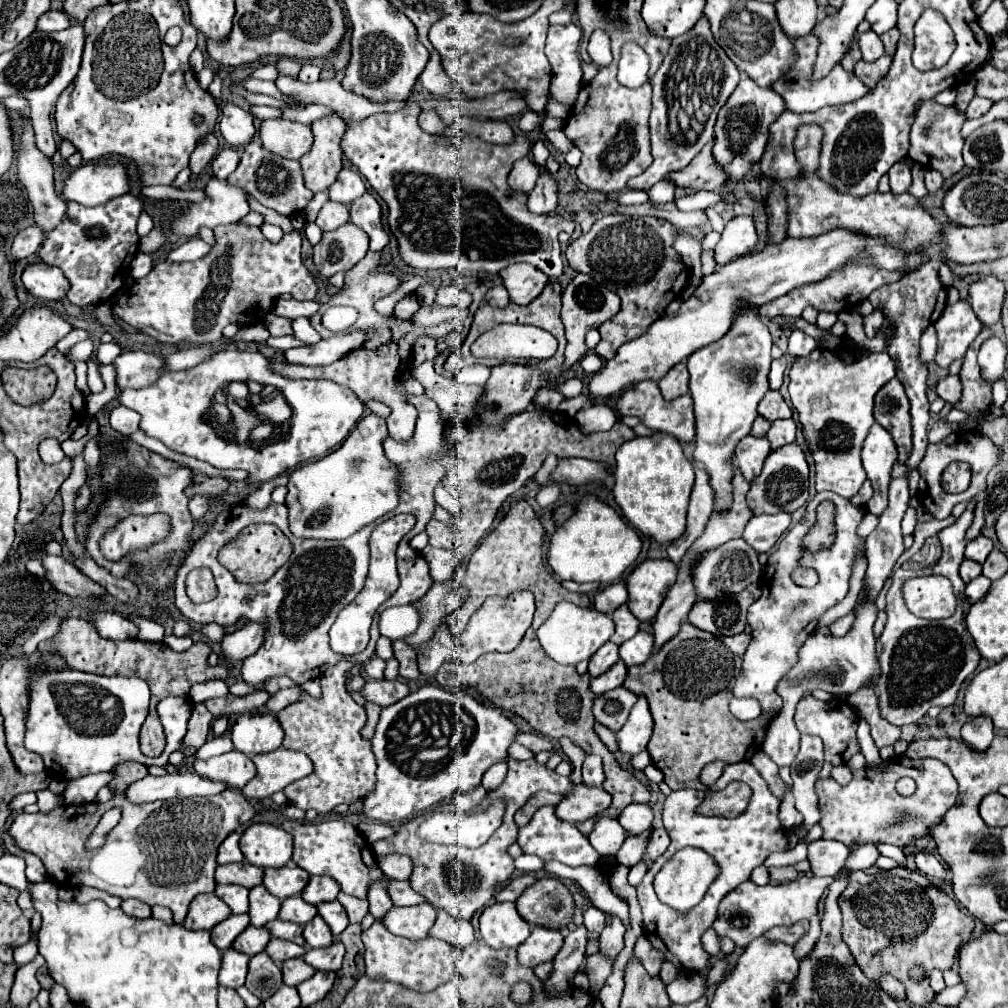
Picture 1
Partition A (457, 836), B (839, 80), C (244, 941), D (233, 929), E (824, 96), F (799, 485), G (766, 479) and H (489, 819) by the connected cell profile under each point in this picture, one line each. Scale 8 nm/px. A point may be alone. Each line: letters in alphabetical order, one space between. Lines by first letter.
A H
B E
C
D
F G

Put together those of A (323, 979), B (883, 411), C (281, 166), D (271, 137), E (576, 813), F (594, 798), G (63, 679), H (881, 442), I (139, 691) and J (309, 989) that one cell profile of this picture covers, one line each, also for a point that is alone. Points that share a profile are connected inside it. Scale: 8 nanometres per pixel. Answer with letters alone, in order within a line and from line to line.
A J
B
C
D
E F
G I
H

